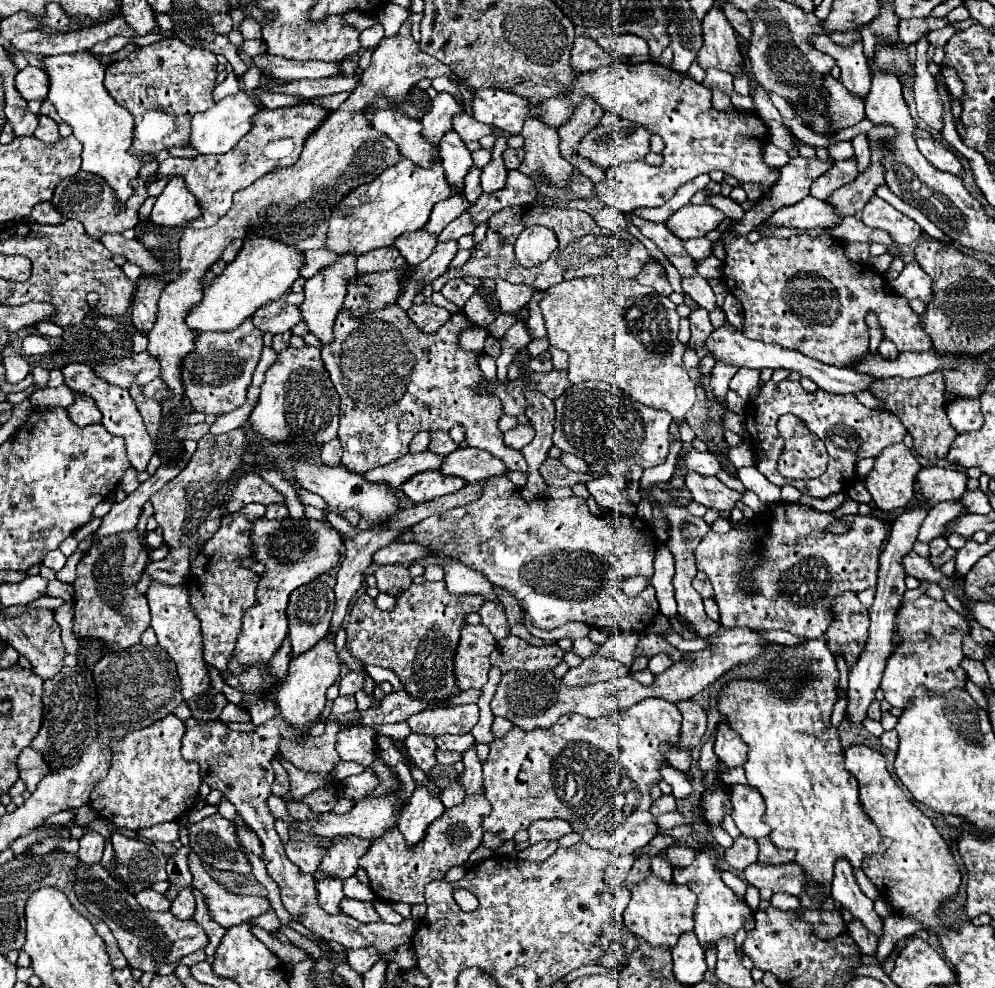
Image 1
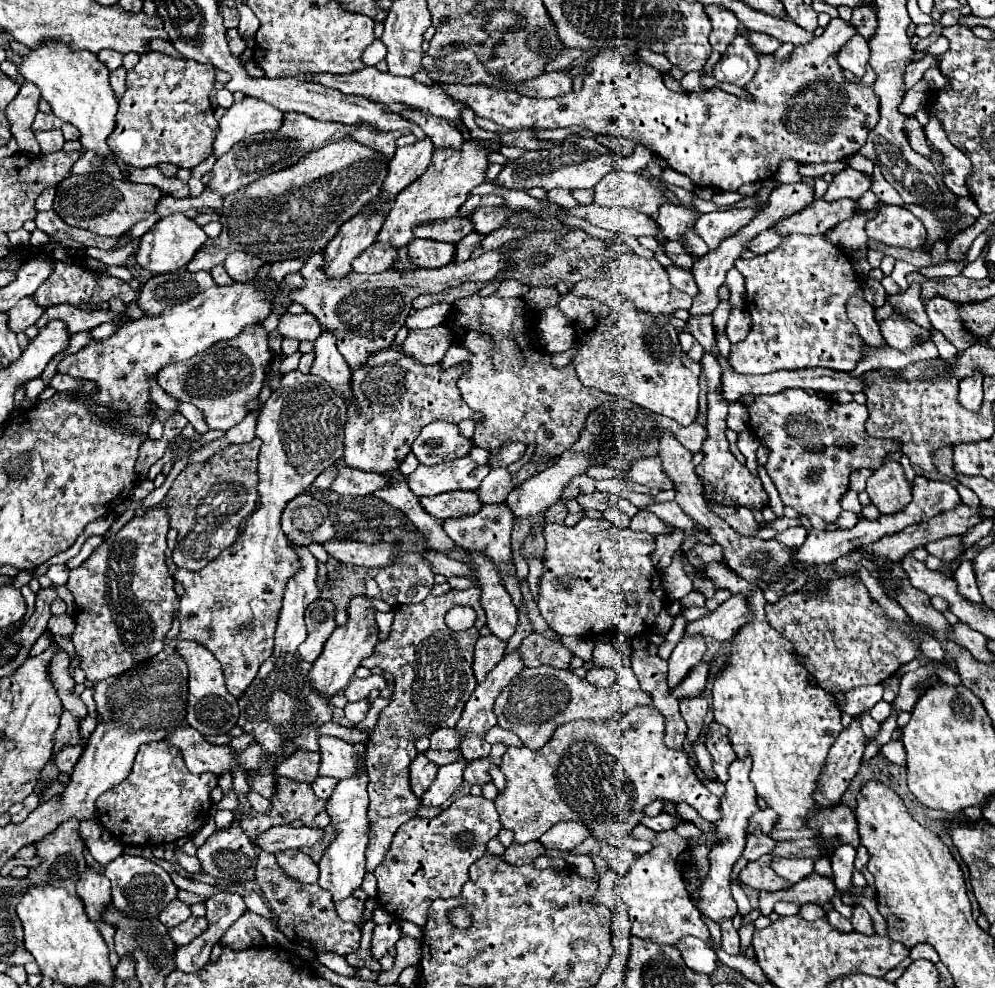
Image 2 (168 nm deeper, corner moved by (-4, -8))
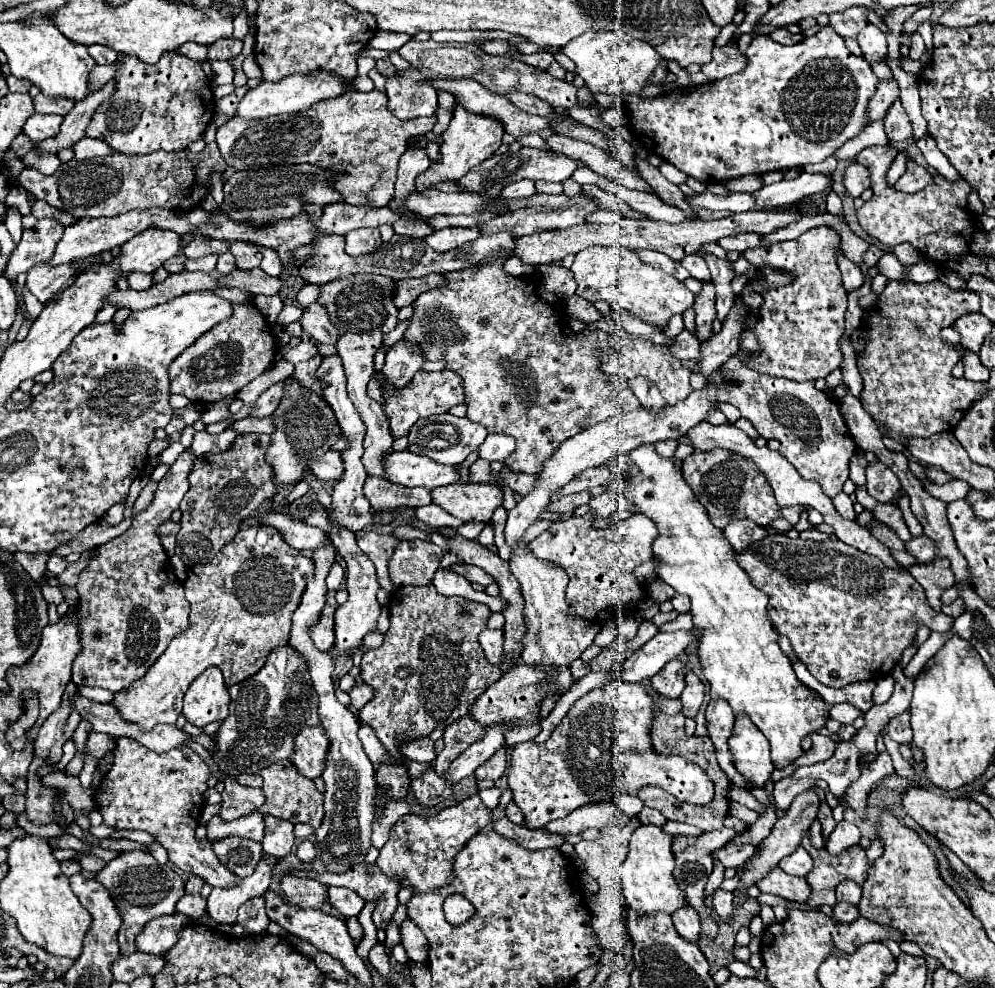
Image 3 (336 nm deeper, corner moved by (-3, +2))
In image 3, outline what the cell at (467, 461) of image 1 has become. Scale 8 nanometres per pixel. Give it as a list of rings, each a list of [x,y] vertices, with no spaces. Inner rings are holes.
[[[411,451],[389,453],[385,469],[389,481],[405,487],[435,489],[459,481],[459,465],[439,465],[437,461]]]

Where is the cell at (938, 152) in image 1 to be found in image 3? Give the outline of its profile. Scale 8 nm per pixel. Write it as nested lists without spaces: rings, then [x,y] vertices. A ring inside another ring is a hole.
[[[895,101],[887,115],[885,115],[885,133],[893,143],[899,141],[911,141],[913,139],[913,127],[909,121],[909,115],[905,113],[901,101]]]

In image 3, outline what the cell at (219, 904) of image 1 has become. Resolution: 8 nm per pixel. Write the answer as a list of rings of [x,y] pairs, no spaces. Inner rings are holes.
[[[171,913],[167,917],[157,917],[149,921],[143,929],[143,933],[137,937],[139,951],[145,953],[165,953],[175,945],[179,931],[187,925],[187,917],[179,913]]]

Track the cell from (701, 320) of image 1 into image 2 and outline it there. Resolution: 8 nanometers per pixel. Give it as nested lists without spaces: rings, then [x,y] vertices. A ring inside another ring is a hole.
[[[704,353],[700,365],[708,377],[708,387],[710,387],[710,391],[708,391],[708,423],[706,423],[708,439],[704,441],[704,461],[694,469],[704,485],[704,499],[708,503],[720,505],[720,507],[746,507],[750,511],[762,511],[768,505],[768,493],[764,491],[760,479],[756,475],[752,475],[746,469],[746,465],[736,461],[736,457],[728,449],[728,439],[724,435],[728,403],[718,399],[722,367],[718,365],[718,361],[710,353]]]

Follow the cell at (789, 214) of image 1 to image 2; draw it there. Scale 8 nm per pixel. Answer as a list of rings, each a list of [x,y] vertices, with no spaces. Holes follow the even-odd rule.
[[[768,229],[768,231],[762,231],[756,239],[752,239],[752,243],[748,243],[746,249],[750,249],[756,255],[764,255],[764,253],[772,251],[774,247],[778,247],[782,243],[782,239],[786,239],[786,237],[776,235],[776,231]]]

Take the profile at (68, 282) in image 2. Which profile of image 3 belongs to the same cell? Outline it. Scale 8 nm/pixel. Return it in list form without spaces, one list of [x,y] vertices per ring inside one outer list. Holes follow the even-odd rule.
[[[129,273],[127,275],[127,281],[129,281],[129,287],[131,289],[149,289],[153,285],[151,277],[149,275],[143,275],[143,273]]]

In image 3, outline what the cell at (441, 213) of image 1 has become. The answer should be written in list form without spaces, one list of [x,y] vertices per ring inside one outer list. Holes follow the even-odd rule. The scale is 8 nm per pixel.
[[[523,179],[523,181],[515,181],[515,183],[511,183],[511,185],[507,185],[507,187],[503,187],[503,191],[501,191],[501,197],[527,197],[527,195],[533,195],[533,193],[537,193],[535,191],[535,185],[533,185],[533,181],[529,181],[529,179]]]

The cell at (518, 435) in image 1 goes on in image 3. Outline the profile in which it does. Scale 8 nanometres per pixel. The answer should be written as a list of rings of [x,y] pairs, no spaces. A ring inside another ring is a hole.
[[[489,433],[483,445],[479,447],[479,457],[485,461],[499,461],[503,463],[515,449],[515,439],[511,435]]]

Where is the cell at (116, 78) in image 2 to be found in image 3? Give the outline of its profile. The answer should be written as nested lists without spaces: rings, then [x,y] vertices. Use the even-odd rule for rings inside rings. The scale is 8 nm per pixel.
[[[111,79],[109,83],[105,83],[99,91],[91,93],[85,101],[77,103],[69,115],[65,115],[65,121],[61,125],[61,131],[57,137],[53,139],[47,139],[43,143],[37,143],[37,147],[41,151],[51,151],[51,153],[57,153],[59,149],[63,147],[69,147],[69,145],[75,145],[79,139],[85,137],[85,129],[91,121],[91,117],[95,115],[97,107],[107,101],[111,95],[115,93],[115,79]]]

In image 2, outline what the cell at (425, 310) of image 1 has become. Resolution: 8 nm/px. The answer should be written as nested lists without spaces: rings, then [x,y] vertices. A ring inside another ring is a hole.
[[[444,325],[432,329],[416,329],[410,331],[406,341],[402,343],[402,351],[416,359],[422,365],[436,365],[444,359],[448,347],[452,345],[452,335],[444,331]]]

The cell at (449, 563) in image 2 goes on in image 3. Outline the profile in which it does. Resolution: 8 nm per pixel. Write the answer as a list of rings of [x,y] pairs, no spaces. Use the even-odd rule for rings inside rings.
[[[455,563],[455,565],[451,565],[449,569],[451,569],[451,571],[455,571],[455,573],[459,573],[459,575],[463,575],[463,577],[465,577],[467,581],[471,581],[471,583],[481,583],[483,587],[495,581],[495,579],[493,579],[489,573],[485,573],[483,569],[475,567],[475,565],[467,565],[467,563]]]

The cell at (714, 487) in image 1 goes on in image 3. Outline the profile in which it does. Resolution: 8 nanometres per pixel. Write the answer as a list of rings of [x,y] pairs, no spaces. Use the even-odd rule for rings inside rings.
[[[733,521],[723,529],[723,535],[727,537],[727,541],[733,545],[735,551],[745,549],[749,543],[761,539],[767,535],[767,531],[759,525],[755,525],[755,521]]]

